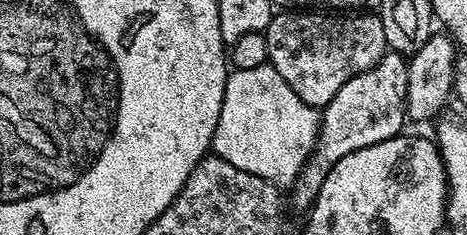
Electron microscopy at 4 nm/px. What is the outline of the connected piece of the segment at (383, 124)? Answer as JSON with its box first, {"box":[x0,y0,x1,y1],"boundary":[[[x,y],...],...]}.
{"box":[289,52,408,212],"boundary":[[[387,52],[372,68],[352,76],[352,80],[348,80],[348,84],[344,84],[344,88],[340,88],[340,92],[332,96],[330,103],[321,107],[318,141],[314,144],[314,153],[296,176],[289,191],[289,205],[302,212],[309,211],[328,172],[341,158],[348,156],[348,152],[356,152],[360,148],[368,148],[372,144],[399,137],[403,133],[402,125],[407,125],[408,122],[407,96],[408,62],[403,55]]]}

